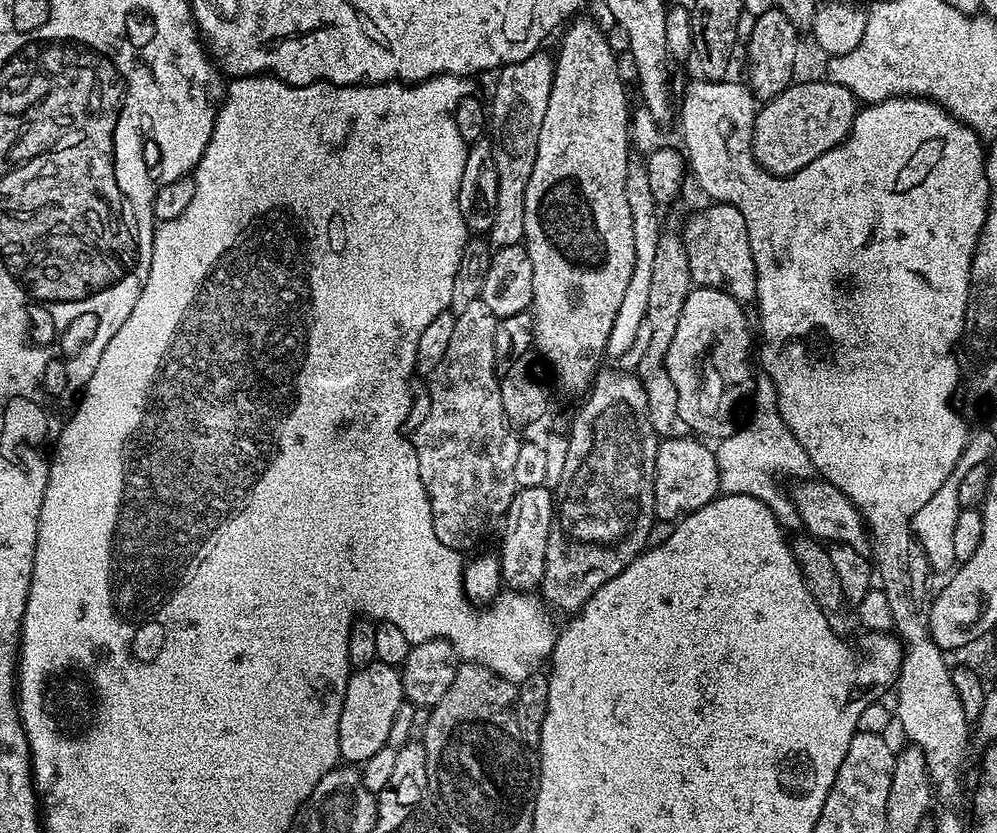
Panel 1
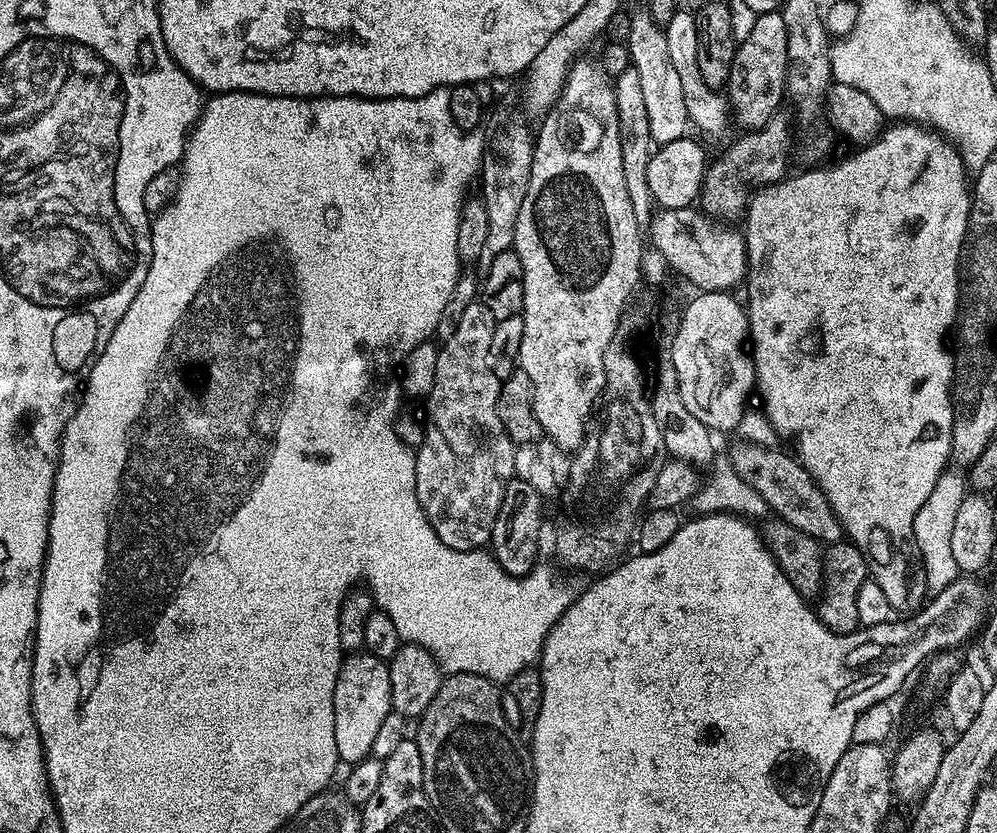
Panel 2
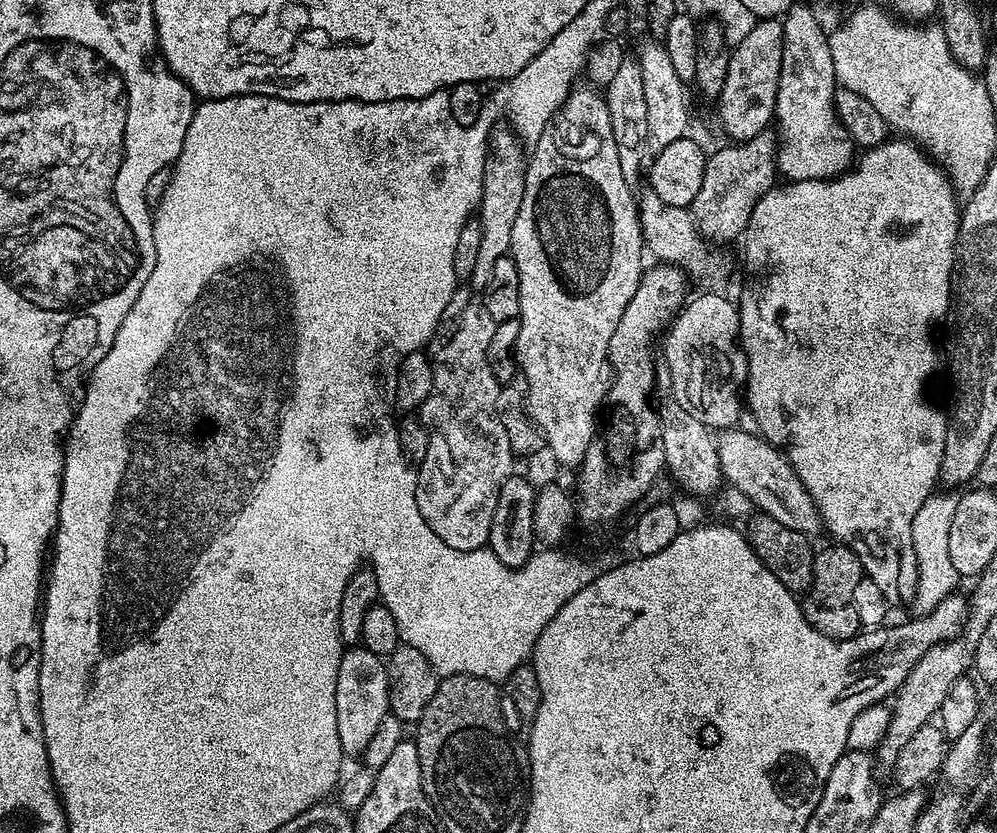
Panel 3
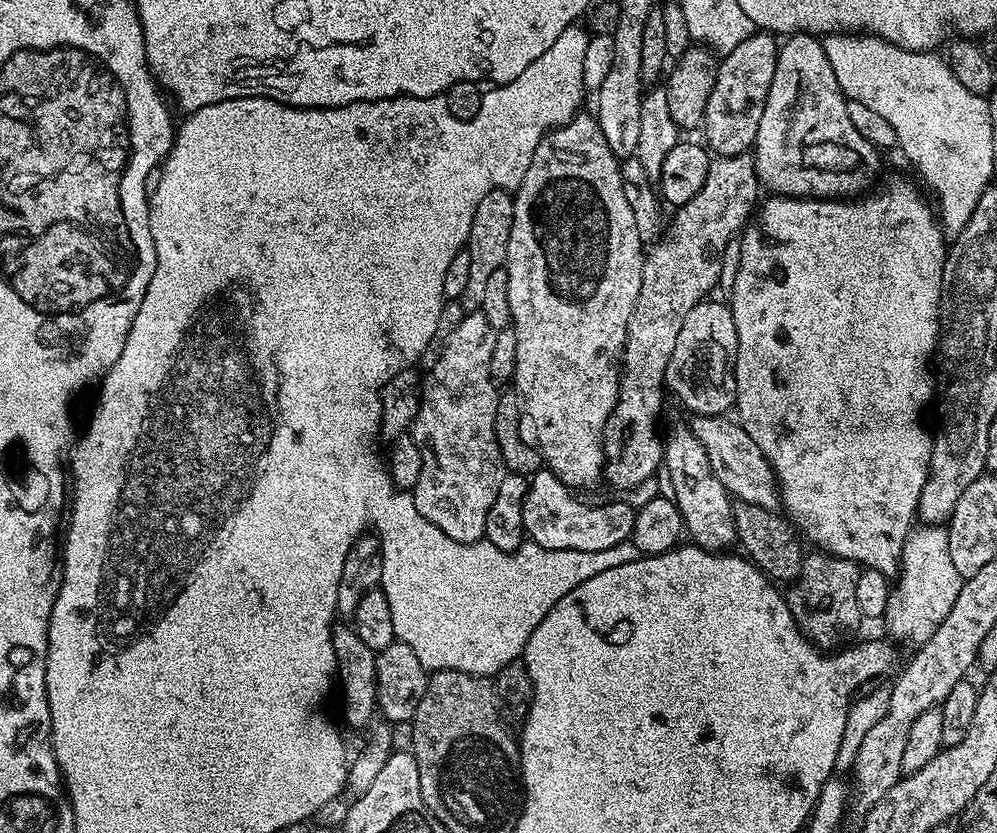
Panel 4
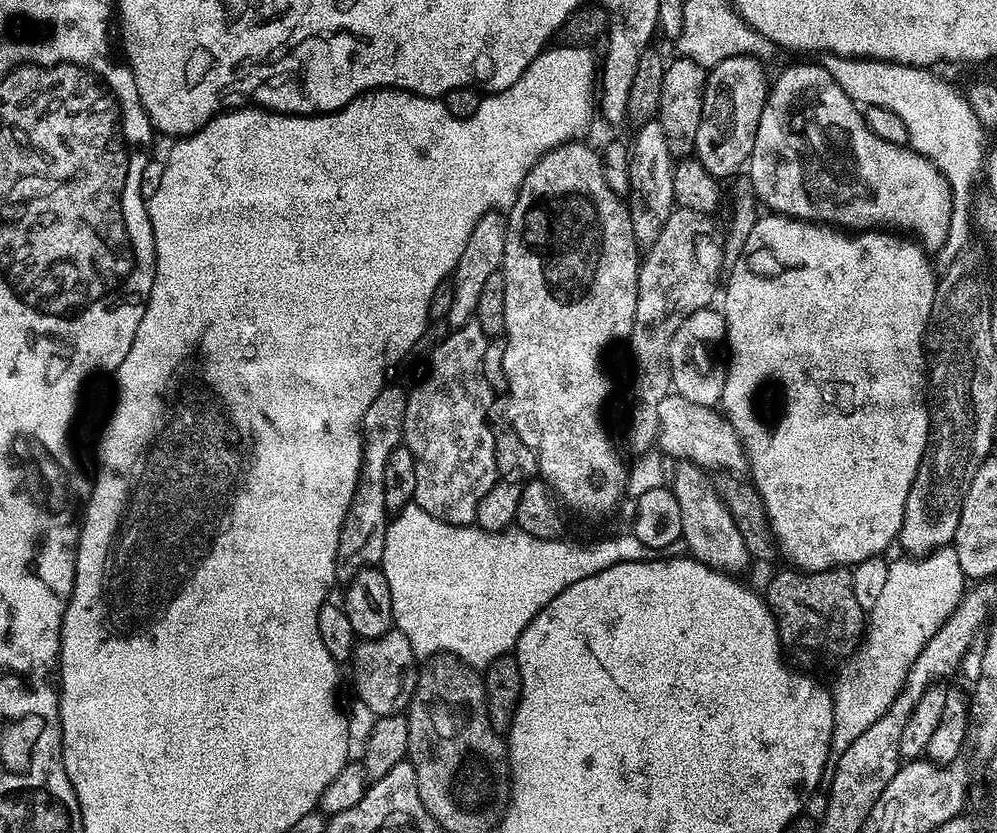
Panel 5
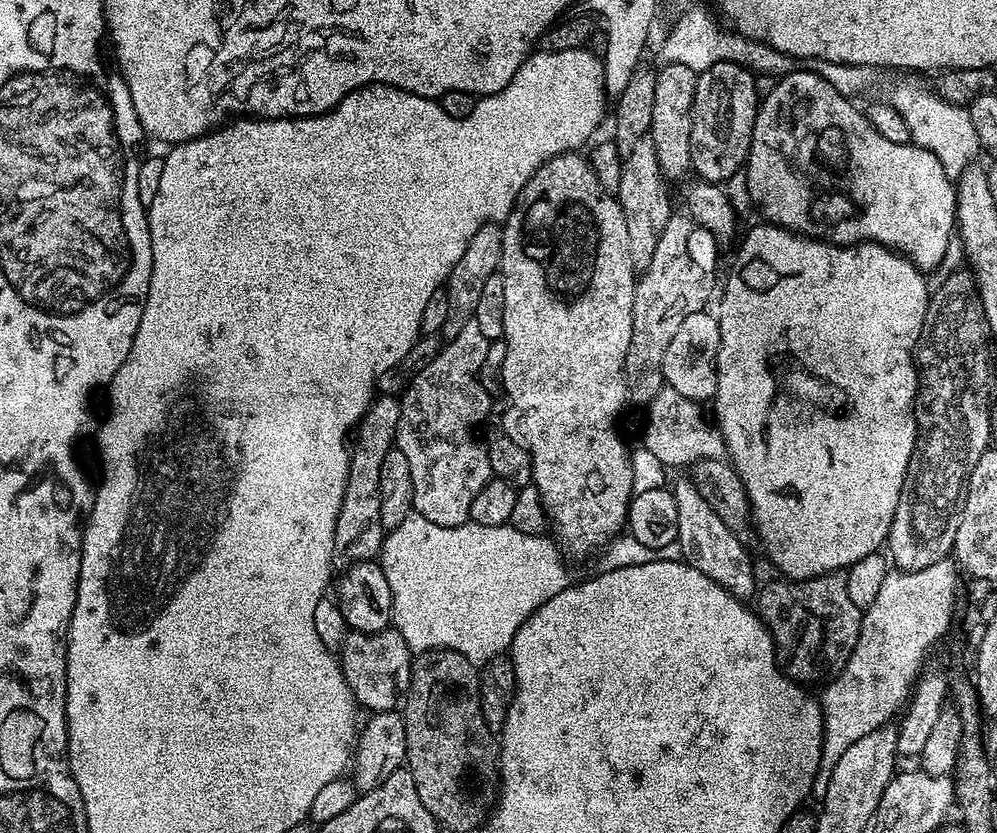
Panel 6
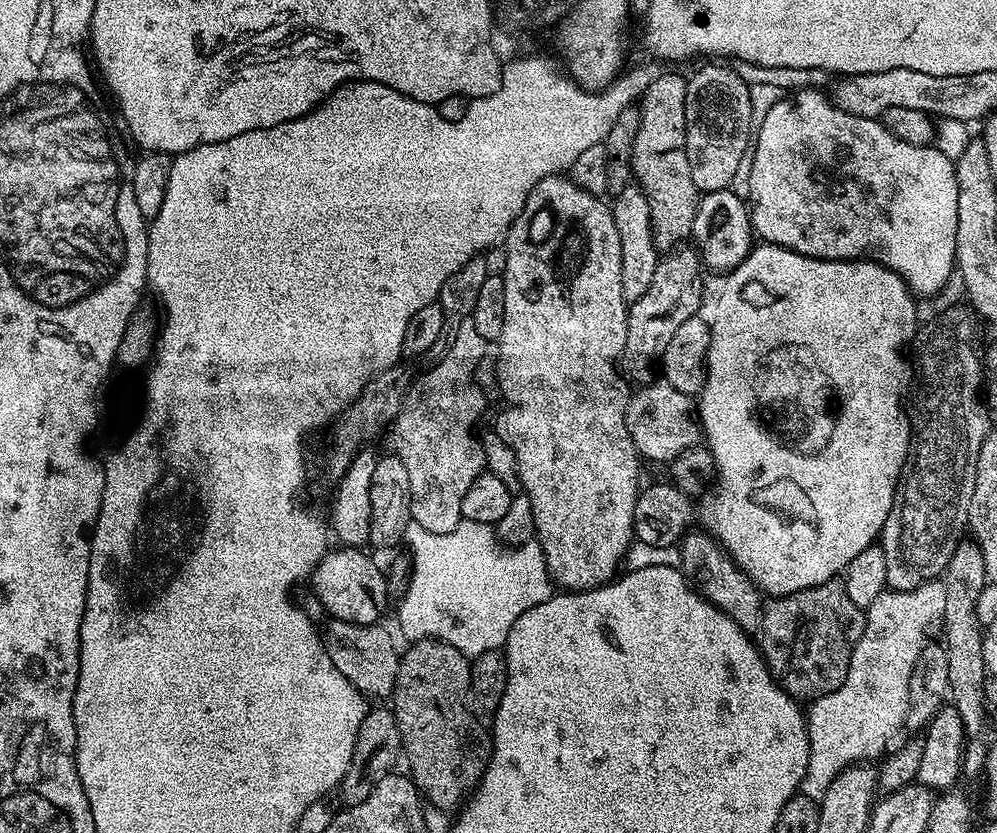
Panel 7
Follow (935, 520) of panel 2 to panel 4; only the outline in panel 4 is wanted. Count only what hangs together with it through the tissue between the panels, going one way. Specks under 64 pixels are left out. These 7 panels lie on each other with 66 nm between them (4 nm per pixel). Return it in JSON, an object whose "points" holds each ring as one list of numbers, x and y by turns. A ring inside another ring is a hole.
{"points":[[938,524,913,527,900,555,898,579,888,593,888,605,882,617,883,623,888,623,887,635,896,642,909,640,912,646,926,643,946,614,950,614,950,606,958,599,964,581,965,577,954,570,950,559,947,527]]}

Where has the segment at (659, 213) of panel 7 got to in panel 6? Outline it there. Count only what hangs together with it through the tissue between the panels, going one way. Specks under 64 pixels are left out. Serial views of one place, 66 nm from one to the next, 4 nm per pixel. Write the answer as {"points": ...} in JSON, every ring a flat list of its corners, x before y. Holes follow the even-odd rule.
{"points":[[665,64,656,73,654,90,654,118,650,129,650,139,656,146,660,172,665,181,680,180,689,175,692,167,690,158,690,122,694,106,694,86,698,73,688,66]]}

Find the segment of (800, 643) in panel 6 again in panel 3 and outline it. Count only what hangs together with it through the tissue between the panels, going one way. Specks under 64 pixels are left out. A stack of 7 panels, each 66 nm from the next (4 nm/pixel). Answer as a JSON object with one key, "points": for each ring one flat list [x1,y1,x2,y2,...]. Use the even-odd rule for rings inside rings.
{"points":[[839,542,829,543,829,548,824,548,815,553,814,578,812,587,808,589,802,600,804,617,818,629,822,634,834,638,837,642,847,642,849,638,861,631,862,625,858,614,854,614,854,589,858,587,858,582,865,575,864,567,860,565,860,560,845,544]]}

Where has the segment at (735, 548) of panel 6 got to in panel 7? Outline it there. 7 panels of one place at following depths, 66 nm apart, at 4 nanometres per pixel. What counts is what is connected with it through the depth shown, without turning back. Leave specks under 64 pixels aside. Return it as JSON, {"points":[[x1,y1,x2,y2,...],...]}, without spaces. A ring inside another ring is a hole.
{"points":[[689,531,679,541,680,562,683,571,690,577,701,596,718,610,722,610,745,632,752,634,759,629,764,613,762,593,755,582,735,564,731,554,720,544,715,536,707,531]]}

